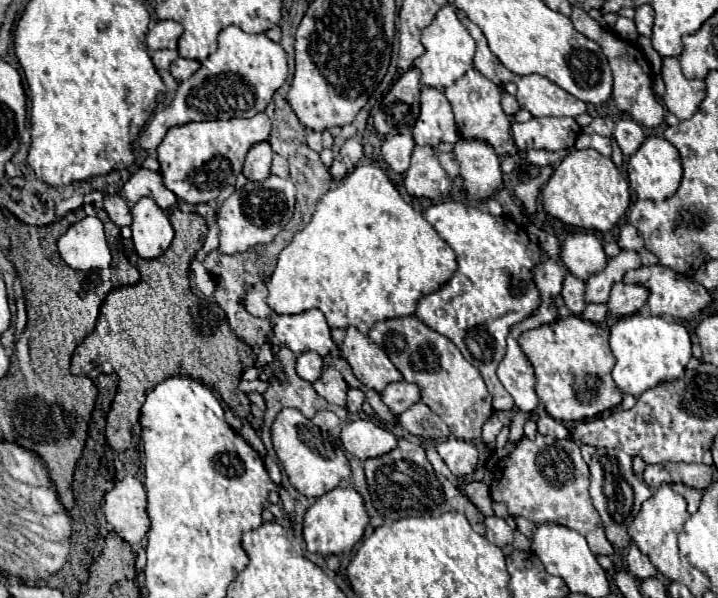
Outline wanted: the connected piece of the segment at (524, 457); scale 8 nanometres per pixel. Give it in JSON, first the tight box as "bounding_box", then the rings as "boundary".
{"bounding_box":[491,434,613,556],"boundary":[[[537,434],[535,440],[529,440],[529,438],[523,436],[519,440],[519,444],[515,446],[515,450],[511,454],[507,454],[505,458],[501,458],[497,462],[497,466],[493,468],[491,490],[497,490],[497,496],[501,498],[501,500],[495,500],[495,502],[505,504],[507,512],[513,518],[523,516],[523,518],[531,520],[533,524],[561,524],[561,526],[567,526],[567,528],[577,530],[581,536],[587,538],[589,548],[595,556],[599,556],[599,554],[613,556],[613,546],[605,538],[601,518],[599,518],[597,510],[591,504],[587,488],[589,488],[589,468],[587,468],[583,456],[581,456],[579,446],[571,440],[559,440],[557,442],[557,440],[553,440],[549,436],[543,436],[543,434]]]}

